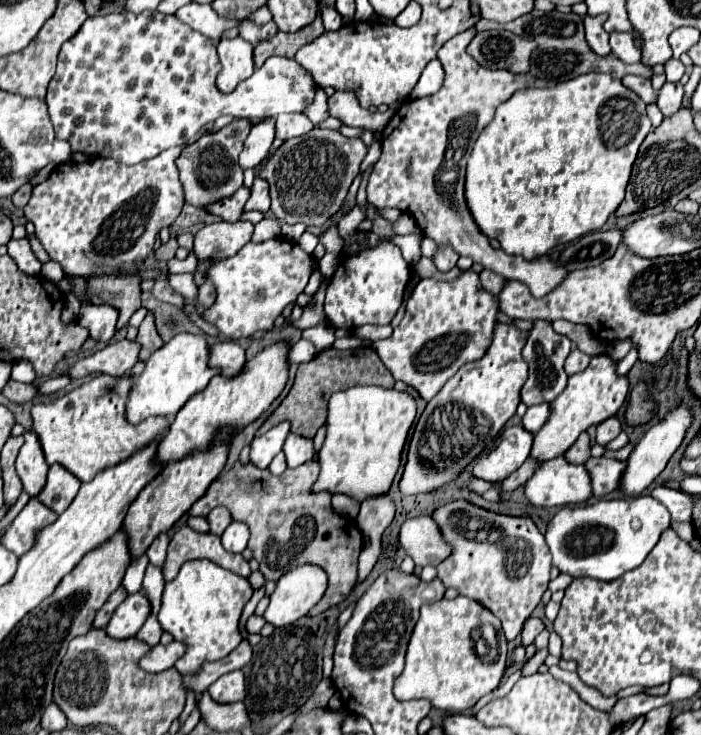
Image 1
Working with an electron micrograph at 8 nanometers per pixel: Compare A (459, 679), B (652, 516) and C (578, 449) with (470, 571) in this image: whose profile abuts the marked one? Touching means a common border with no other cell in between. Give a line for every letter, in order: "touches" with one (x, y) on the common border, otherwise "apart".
A: touches (489, 611)
B: touches (549, 550)
C: apart

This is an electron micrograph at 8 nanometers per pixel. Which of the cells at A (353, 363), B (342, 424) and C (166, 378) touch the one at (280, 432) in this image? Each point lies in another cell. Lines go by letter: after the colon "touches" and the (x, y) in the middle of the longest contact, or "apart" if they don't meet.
A: touches (276, 425)
B: apart
C: apart

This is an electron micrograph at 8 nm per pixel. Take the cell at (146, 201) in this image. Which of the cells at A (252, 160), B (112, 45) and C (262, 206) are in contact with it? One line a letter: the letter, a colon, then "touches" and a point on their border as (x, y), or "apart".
A: apart
B: touches (138, 161)
C: apart

